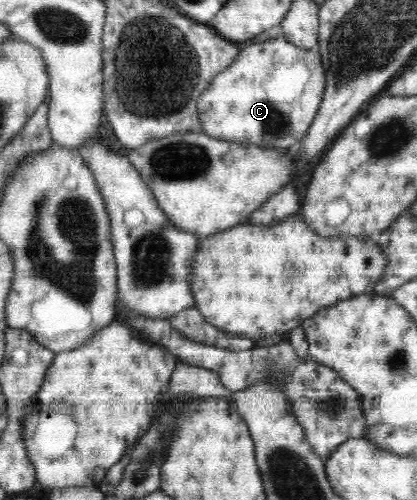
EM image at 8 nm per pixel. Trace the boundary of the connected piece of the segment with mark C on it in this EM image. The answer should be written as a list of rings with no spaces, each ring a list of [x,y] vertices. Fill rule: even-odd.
[[[279,35],[264,42],[251,43],[244,47],[234,62],[218,73],[202,94],[196,106],[204,134],[223,141],[250,141],[262,147],[278,151],[288,149],[300,141],[318,112],[326,88],[326,71],[320,61],[318,50],[304,49]]]

